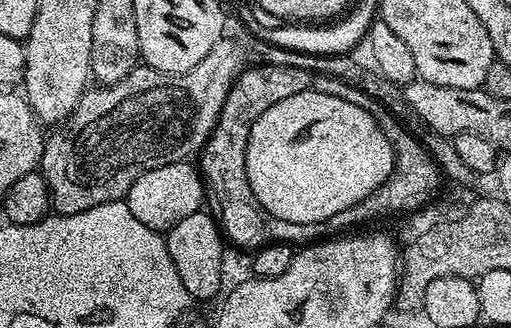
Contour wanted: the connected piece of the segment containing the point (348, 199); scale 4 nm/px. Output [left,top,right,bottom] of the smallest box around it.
[245,90,395,223]

